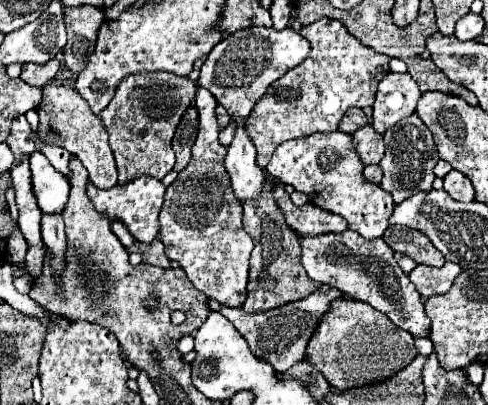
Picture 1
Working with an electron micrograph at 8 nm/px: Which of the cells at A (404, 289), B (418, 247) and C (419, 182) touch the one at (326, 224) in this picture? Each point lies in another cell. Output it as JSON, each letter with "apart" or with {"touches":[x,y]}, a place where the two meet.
{"A":{"touches":[324,232]},"B":"apart","C":"apart"}

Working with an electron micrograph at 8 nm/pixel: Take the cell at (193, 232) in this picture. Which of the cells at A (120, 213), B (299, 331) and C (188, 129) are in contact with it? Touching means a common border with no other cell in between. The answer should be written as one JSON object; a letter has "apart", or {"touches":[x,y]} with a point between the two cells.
{"A":{"touches":[159,213]},"B":{"touches":[222,304]},"C":{"touches":[194,140]}}

